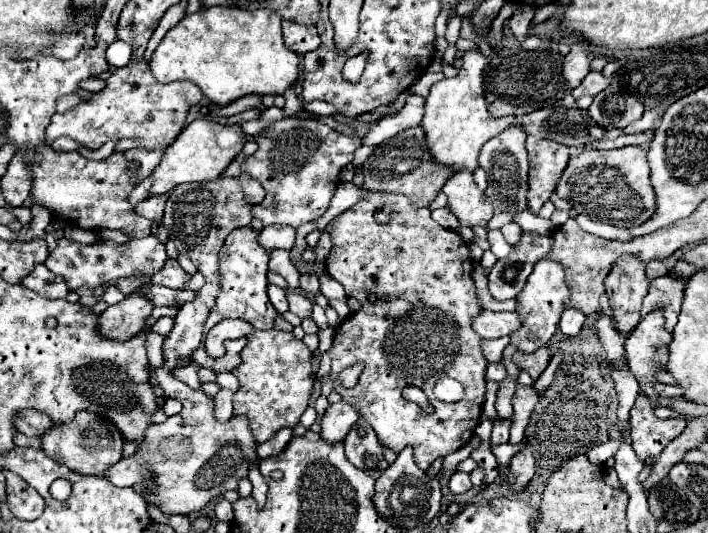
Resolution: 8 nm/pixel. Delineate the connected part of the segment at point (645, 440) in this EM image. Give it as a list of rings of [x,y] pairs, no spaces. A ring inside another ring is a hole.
[[[641,394],[631,410],[631,438],[639,460],[661,454],[661,450],[685,430],[685,420],[681,418],[657,418],[651,404]]]

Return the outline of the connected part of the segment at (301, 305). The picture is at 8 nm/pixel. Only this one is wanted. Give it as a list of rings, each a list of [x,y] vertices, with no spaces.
[[[287,288],[287,298],[289,298],[289,310],[293,314],[297,314],[299,318],[311,318],[313,312],[313,302],[305,296],[297,296],[291,292],[291,288]]]

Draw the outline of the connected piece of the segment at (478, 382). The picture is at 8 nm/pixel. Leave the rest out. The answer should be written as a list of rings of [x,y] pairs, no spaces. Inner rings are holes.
[[[365,192],[363,198],[351,206],[349,210],[341,212],[337,218],[333,218],[333,226],[329,230],[331,236],[331,254],[325,260],[325,270],[329,276],[333,276],[339,284],[343,284],[347,296],[353,296],[361,300],[361,310],[357,314],[351,314],[345,322],[339,324],[335,332],[335,342],[329,350],[331,354],[331,380],[335,392],[341,394],[341,398],[351,404],[359,416],[363,416],[373,430],[377,432],[379,442],[393,450],[401,452],[405,446],[413,446],[415,450],[415,462],[421,470],[429,468],[437,458],[443,458],[461,446],[465,446],[475,426],[481,422],[481,406],[485,400],[485,368],[487,360],[481,354],[479,348],[479,334],[471,328],[471,318],[481,312],[479,298],[475,294],[475,284],[471,278],[473,262],[469,258],[467,244],[461,240],[461,236],[455,230],[447,230],[439,226],[431,218],[429,208],[417,208],[411,210],[409,198],[401,194],[379,194],[379,192]],[[383,206],[391,208],[391,214],[397,214],[399,218],[391,218],[387,224],[381,224],[375,220],[375,212],[379,212]],[[375,294],[379,302],[371,304],[367,298]],[[363,360],[365,370],[357,382],[355,388],[347,390],[339,382],[339,372],[353,362]],[[437,378],[455,378],[463,384],[465,396],[463,400],[455,404],[447,404],[435,398],[433,386]],[[405,386],[419,386],[429,402],[435,406],[433,414],[427,414],[419,406],[407,402],[401,396],[401,388]]]

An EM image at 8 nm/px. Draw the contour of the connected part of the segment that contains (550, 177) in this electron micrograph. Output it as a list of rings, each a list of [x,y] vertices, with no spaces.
[[[527,136],[527,152],[529,152],[529,210],[533,214],[551,198],[555,186],[567,168],[571,158],[571,150],[557,142],[537,140]]]

